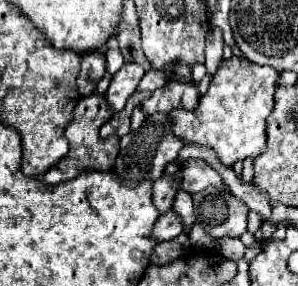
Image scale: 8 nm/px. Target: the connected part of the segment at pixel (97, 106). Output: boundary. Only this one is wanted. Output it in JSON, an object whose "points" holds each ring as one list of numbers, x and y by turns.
{"points":[[87,95,81,97,77,107,75,107,75,119,73,123,69,123,69,127,65,129,65,137,69,141,69,153,65,159,61,159,61,163,53,165,45,175,43,181,49,185,57,185,63,181,69,181,73,177,77,177,83,169,95,169,95,171,109,171,113,169,113,163,117,159,119,153,119,137,111,137,111,139,101,139,99,137,99,129,103,123,107,123,113,117,113,111,105,99,105,95]]}

